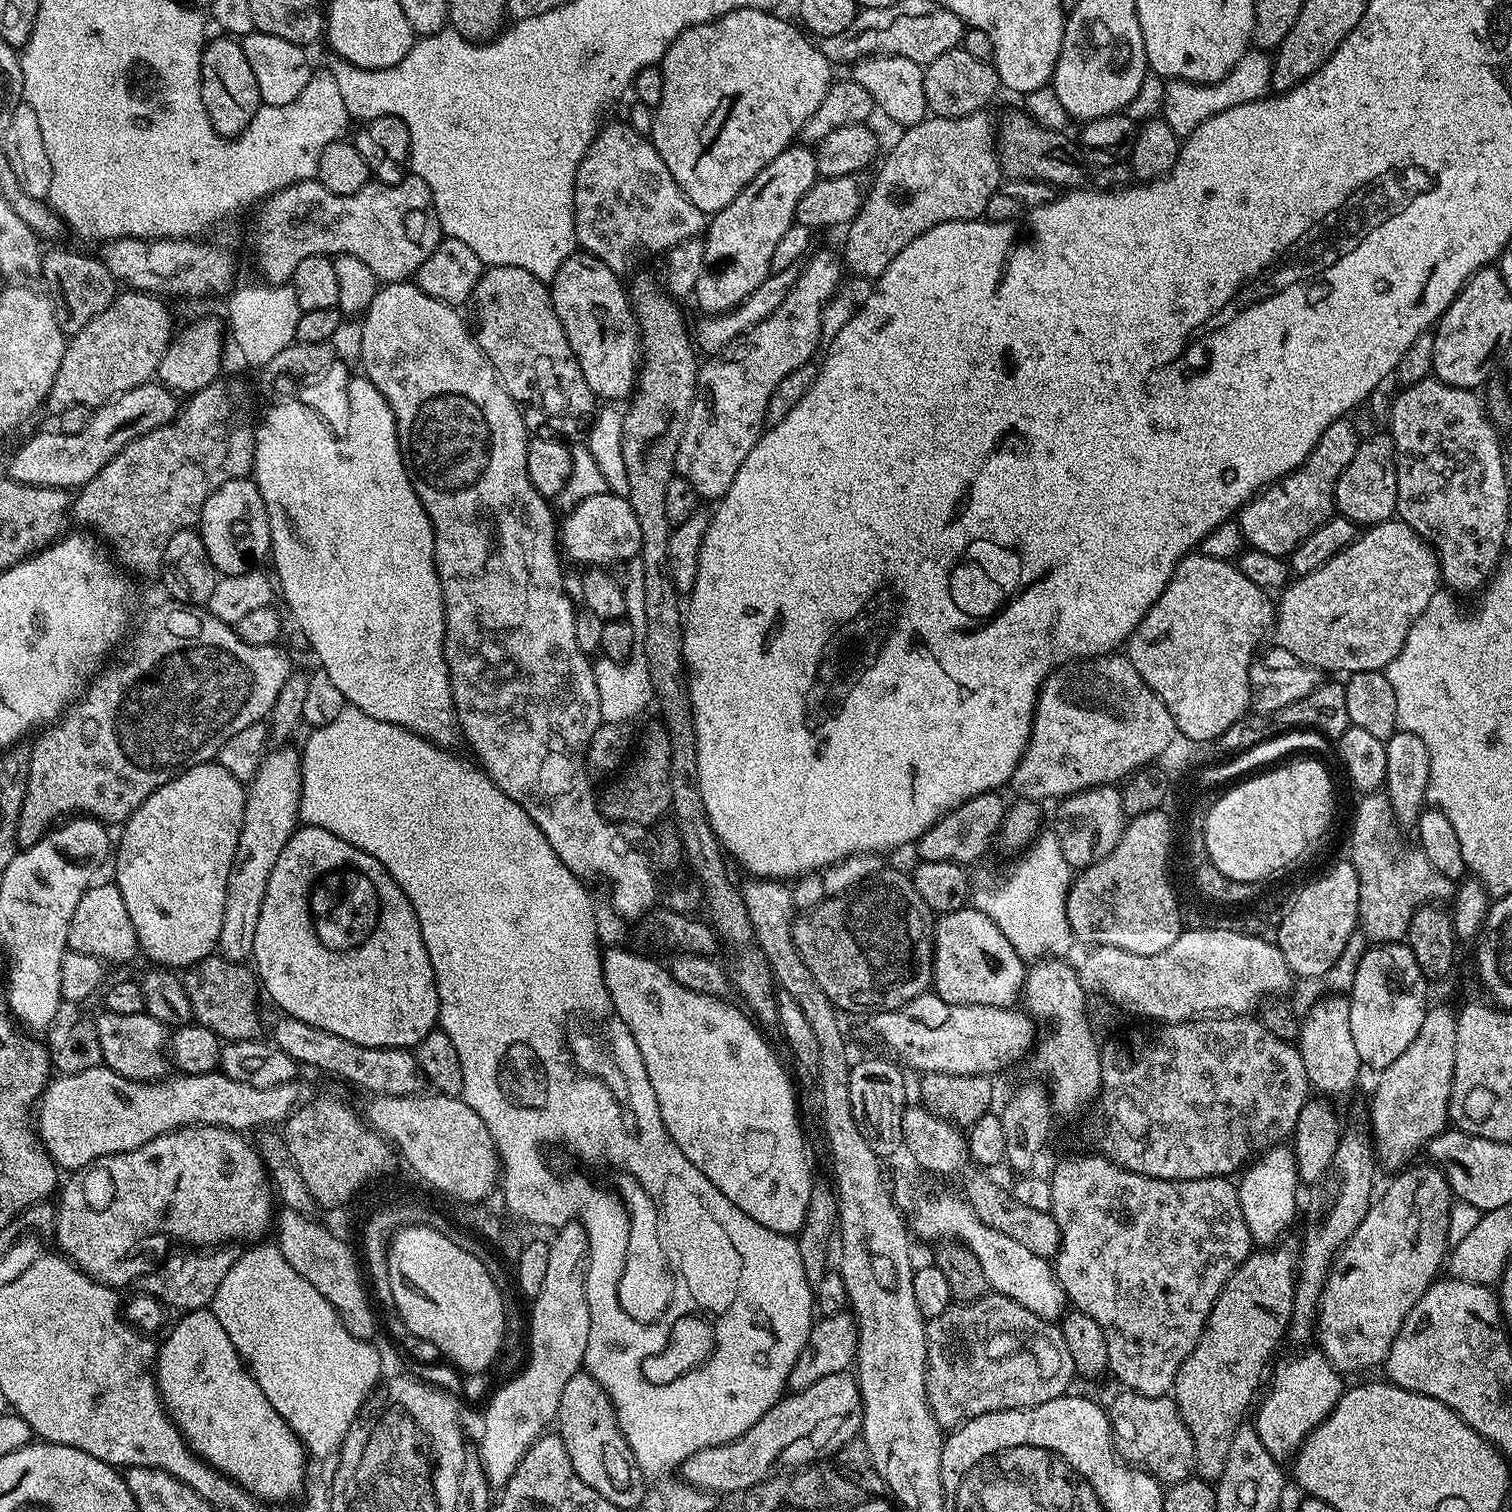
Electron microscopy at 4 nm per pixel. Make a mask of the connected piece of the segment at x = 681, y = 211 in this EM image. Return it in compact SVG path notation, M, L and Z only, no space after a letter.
M626 122L620 124L605 123L597 132L592 145L586 150L574 178L574 226L576 242L583 251L594 254L610 270L625 274L639 260L647 256L659 257L674 246L687 240L697 239L705 231L706 214L685 198L684 191L674 182L662 154L653 146L651 139Z

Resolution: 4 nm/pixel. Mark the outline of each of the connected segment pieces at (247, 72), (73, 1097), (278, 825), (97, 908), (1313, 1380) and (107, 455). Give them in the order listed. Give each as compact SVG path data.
M227 34L217 35L217 40L209 39L200 53L200 89L206 114L220 136L238 138L250 126L256 112L262 107L259 84L250 63L243 53L239 39Z
M103 1066L80 1074L57 1075L35 1105L34 1131L57 1169L68 1168L67 1171L73 1173L87 1169L98 1158L138 1150L138 1146L146 1146L146 1142L162 1134L176 1128L189 1128L191 1124L220 1124L241 1134L247 1133L247 1128L260 1130L265 1126L280 1126L300 1105L309 1103L314 1096L311 1086L303 1084L303 1079L300 1078L282 1082L282 1086L255 1088L246 1082L234 1082L234 1078L225 1076L220 1070L193 1076L175 1075L151 1082L131 1080L122 1078L122 1074Z
M276 746L265 755L258 774L247 785L244 798L244 821L238 838L238 850L230 870L226 886L226 906L222 914L222 930L218 945L219 955L225 960L244 962L254 950L254 933L258 931L258 914L262 914L262 902L266 898L266 886L270 886L270 874L282 854L282 846L296 833L300 819L300 799L302 798L302 756L299 751L288 746Z
M115 882L93 883L92 887L82 894L78 910L74 910L74 918L70 918L68 946L71 951L97 956L109 965L124 964L127 960L134 959L136 952L138 956L141 946L136 937L134 922L130 922L126 902L122 902L122 894Z
M1319 1350L1304 1352L1301 1356L1288 1356L1285 1360L1277 1359L1270 1372L1272 1389L1263 1393L1258 1407L1255 1409L1254 1427L1258 1438L1262 1438L1262 1446L1275 1460L1288 1462L1295 1457L1296 1451L1304 1443L1305 1438L1334 1410L1336 1403L1346 1391L1341 1373L1324 1357Z
M159 382L139 384L134 390L126 390L101 408L95 409L86 422L86 430L78 434L66 434L59 430L40 432L32 436L12 456L7 475L20 484L33 484L43 488L79 490L83 488L106 462L110 462L124 447L150 430L166 426L178 411L177 393L169 392Z

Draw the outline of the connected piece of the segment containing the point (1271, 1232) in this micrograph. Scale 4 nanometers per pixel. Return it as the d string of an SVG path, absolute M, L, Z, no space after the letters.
M1291 1147L1269 1148L1259 1159L1243 1169L1240 1178L1241 1180L1236 1184L1236 1193L1238 1202L1242 1206L1242 1218L1246 1218L1246 1226L1250 1230L1253 1241L1260 1246L1275 1245L1296 1216L1298 1177L1296 1159Z

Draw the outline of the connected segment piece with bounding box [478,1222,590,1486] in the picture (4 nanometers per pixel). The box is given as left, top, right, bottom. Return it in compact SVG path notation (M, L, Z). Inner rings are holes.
M579 1222L563 1223L551 1237L549 1265L546 1266L546 1279L542 1282L542 1290L531 1301L532 1321L528 1324L528 1340L526 1338L527 1361L524 1367L511 1378L505 1379L500 1389L491 1393L492 1401L484 1412L484 1433L480 1436L478 1455L480 1465L489 1485L503 1486L514 1474L516 1467L522 1462L532 1445L545 1435L548 1423L556 1420L558 1402L562 1398L562 1390L566 1382L581 1371L586 1354L586 1342L590 1342L590 1306L586 1302L586 1274L590 1262L590 1238L584 1225Z

